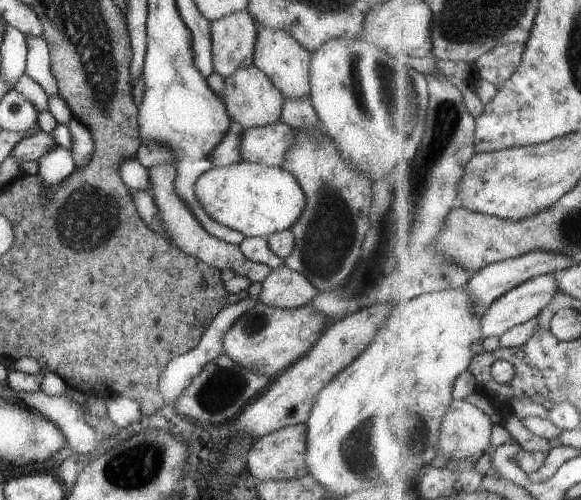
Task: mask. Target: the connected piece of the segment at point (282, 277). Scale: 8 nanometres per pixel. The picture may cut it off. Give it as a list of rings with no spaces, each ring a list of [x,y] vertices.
[[[284,264],[271,269],[261,284],[258,302],[275,308],[294,309],[309,303],[316,295],[316,288],[302,274],[289,270]]]

